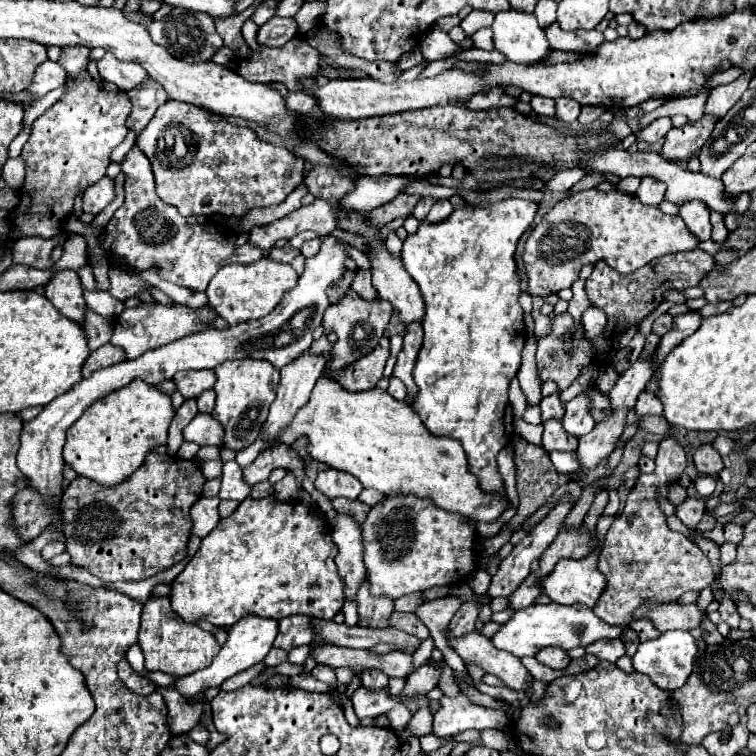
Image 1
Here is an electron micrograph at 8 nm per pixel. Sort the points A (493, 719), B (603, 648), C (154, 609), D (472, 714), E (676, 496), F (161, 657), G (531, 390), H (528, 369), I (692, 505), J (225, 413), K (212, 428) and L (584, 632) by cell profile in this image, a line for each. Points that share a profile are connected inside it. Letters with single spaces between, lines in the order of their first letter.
A D
B
C F
E
G H
I
J
K
L

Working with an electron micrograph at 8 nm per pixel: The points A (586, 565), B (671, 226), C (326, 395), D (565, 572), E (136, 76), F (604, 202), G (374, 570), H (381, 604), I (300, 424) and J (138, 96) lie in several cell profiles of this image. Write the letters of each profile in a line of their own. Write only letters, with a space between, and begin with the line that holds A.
A D
B F
C I
E
G
H
J

